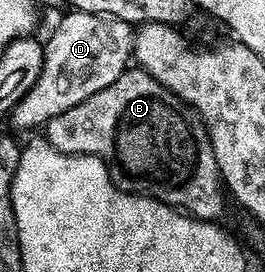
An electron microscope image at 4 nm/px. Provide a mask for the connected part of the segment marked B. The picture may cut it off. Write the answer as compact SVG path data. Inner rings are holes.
M140 67L127 68L120 79L104 87L104 91L88 95L84 103L76 103L76 107L68 107L68 111L56 115L56 119L52 119L44 127L44 140L61 153L101 157L110 167L112 183L125 193L155 197L157 201L163 201L199 221L217 222L218 216L226 209L228 197L224 192L216 155L202 116Z

